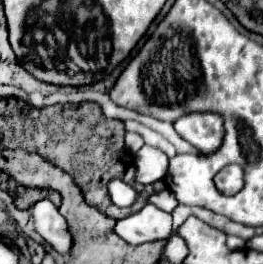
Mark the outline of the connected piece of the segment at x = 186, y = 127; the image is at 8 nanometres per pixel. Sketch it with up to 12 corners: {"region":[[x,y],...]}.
{"region":[[186,113],[176,132],[202,154],[220,147],[218,113]]}

